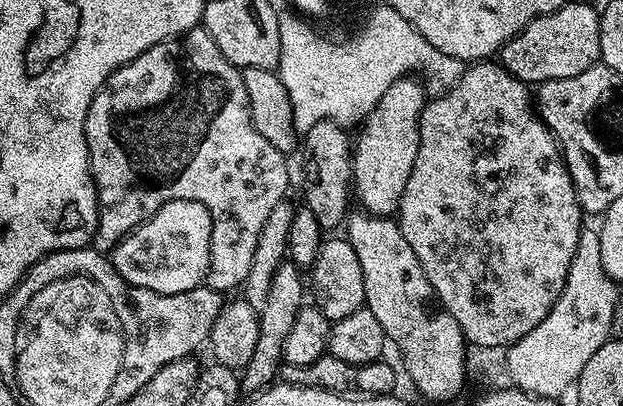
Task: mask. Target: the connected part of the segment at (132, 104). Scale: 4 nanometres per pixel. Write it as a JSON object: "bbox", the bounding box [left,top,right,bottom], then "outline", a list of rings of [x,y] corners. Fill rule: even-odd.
{"bbox":[85,27,289,291],"outline":[[[204,27],[190,29],[180,39],[161,41],[155,47],[143,51],[143,55],[139,55],[131,63],[114,71],[105,81],[105,86],[95,95],[95,99],[91,99],[91,107],[87,111],[85,123],[85,142],[89,152],[89,170],[93,176],[93,184],[97,187],[97,230],[91,242],[92,248],[98,253],[108,254],[117,242],[123,240],[149,217],[155,215],[163,207],[165,201],[199,200],[207,206],[213,220],[207,278],[209,288],[226,291],[225,289],[233,289],[248,279],[249,272],[253,269],[253,260],[258,260],[259,257],[257,248],[259,247],[259,235],[263,231],[263,223],[267,223],[267,215],[271,215],[275,203],[286,200],[285,192],[289,189],[289,165],[285,162],[288,161],[286,154],[271,147],[271,143],[267,143],[267,139],[263,139],[263,135],[255,131],[249,110],[247,87],[243,87],[241,70],[228,61],[223,51],[219,51],[219,47],[215,47],[215,39],[211,39],[211,35]]]}

